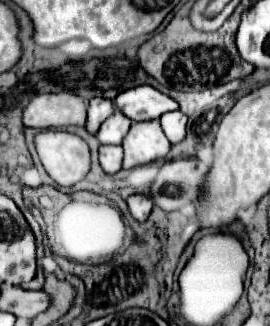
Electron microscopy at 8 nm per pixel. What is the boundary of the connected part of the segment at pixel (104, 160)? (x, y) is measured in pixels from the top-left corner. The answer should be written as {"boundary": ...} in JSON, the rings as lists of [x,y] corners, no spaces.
{"boundary":[[[99,146],[99,164],[103,172],[115,174],[117,170],[121,170],[121,160],[123,160],[121,146]]]}

